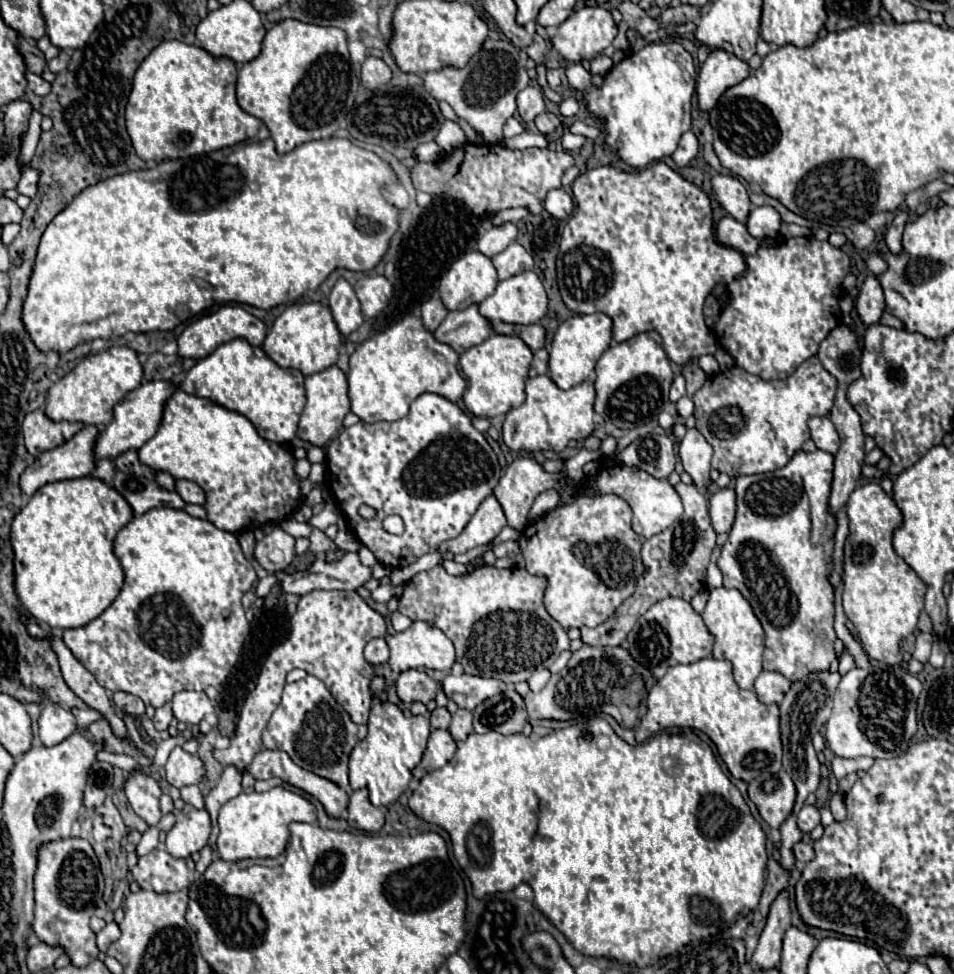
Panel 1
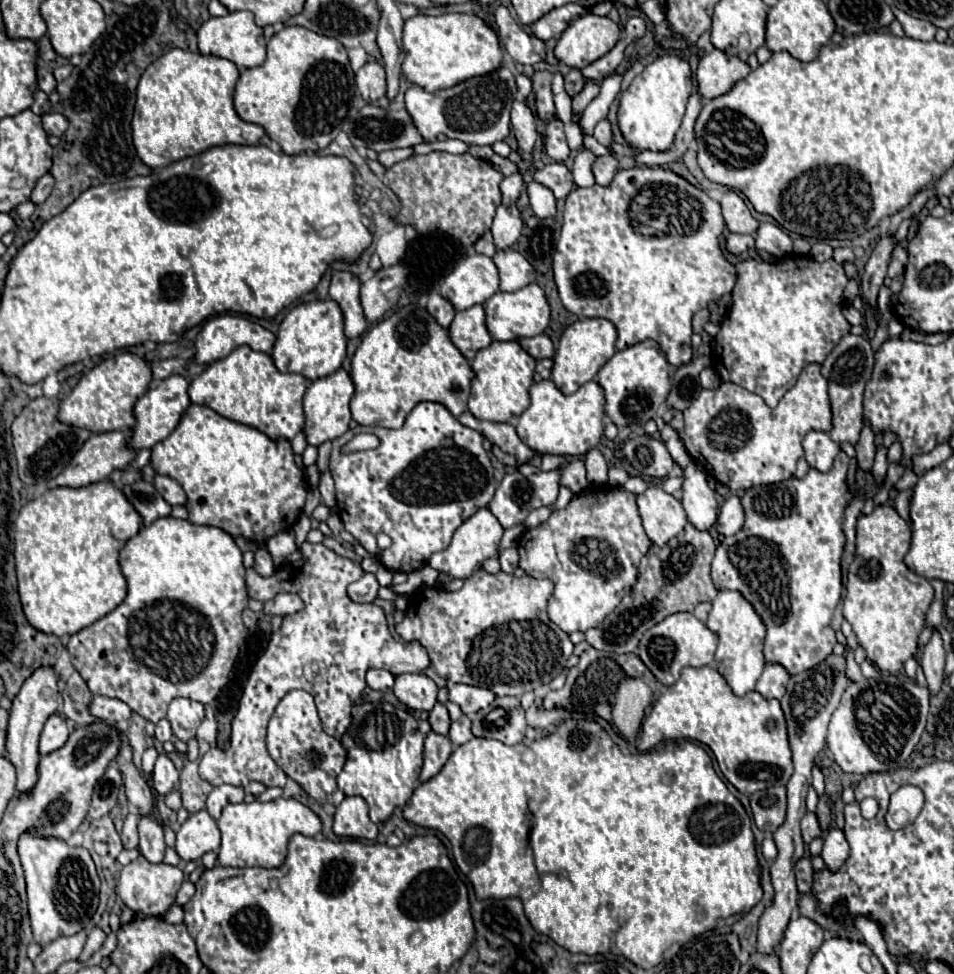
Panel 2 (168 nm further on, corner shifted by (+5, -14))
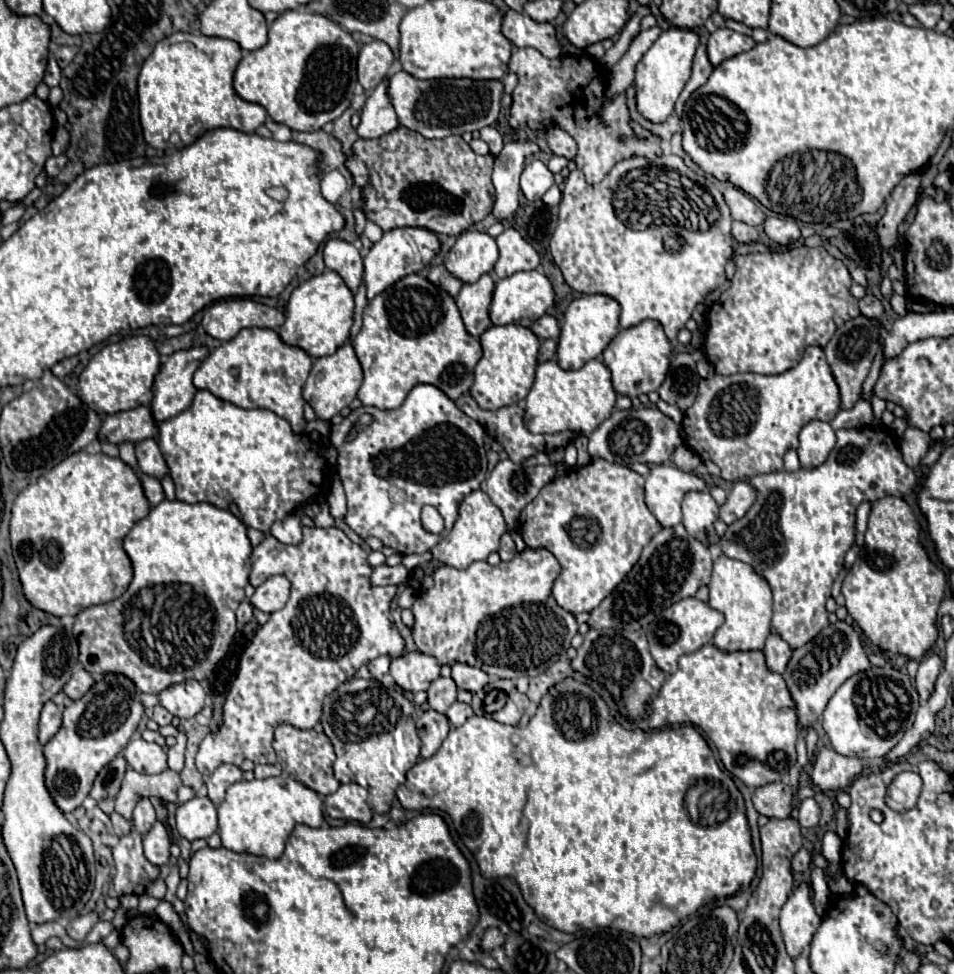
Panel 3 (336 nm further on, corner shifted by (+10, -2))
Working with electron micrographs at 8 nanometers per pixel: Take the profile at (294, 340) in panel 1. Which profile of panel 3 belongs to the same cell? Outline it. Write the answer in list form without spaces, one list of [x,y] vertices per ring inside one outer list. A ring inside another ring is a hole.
[[[326,269],[324,273],[310,277],[292,291],[286,307],[286,321],[278,333],[284,343],[298,345],[312,357],[332,355],[340,345],[346,343],[354,323],[352,317],[354,317],[354,295],[350,287],[336,271]]]

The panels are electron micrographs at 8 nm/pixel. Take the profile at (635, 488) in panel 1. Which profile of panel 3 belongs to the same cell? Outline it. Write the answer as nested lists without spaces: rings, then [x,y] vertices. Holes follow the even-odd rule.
[[[654,465],[646,477],[646,505],[662,527],[674,527],[682,521],[680,503],[688,489],[710,491],[712,483],[694,473],[680,471],[676,465]]]

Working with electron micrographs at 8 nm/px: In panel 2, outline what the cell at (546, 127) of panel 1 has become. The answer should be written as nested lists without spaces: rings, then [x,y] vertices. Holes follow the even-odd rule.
[[[551,119],[543,131],[543,145],[545,151],[551,159],[555,161],[565,161],[571,153],[565,133],[563,133],[563,123],[559,119]]]

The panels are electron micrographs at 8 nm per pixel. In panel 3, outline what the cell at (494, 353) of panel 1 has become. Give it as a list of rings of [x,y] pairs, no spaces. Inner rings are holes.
[[[502,325],[490,327],[480,335],[484,355],[474,371],[474,385],[470,395],[482,409],[500,409],[506,405],[516,405],[526,399],[538,365],[540,339],[522,325]]]

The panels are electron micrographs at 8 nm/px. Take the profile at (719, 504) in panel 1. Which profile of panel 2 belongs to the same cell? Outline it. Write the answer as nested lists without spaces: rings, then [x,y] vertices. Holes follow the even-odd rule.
[[[731,495],[729,499],[725,499],[725,503],[721,505],[719,509],[719,515],[717,515],[717,523],[715,523],[715,529],[729,537],[729,535],[735,535],[741,527],[743,527],[743,507],[741,507],[741,499],[737,495]]]

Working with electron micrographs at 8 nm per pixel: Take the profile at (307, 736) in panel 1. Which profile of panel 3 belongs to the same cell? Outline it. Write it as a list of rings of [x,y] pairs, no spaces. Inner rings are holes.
[[[282,725],[274,732],[275,751],[284,751],[284,771],[288,771],[292,777],[296,777],[300,783],[304,783],[306,787],[314,789],[320,795],[330,795],[334,793],[340,783],[334,779],[332,775],[332,763],[334,763],[334,749],[330,739],[326,739],[324,733],[318,733],[314,729],[310,731],[298,731],[296,727],[290,725]]]

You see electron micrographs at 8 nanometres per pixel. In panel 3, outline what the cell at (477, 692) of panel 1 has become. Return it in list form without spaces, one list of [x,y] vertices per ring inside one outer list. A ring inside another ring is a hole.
[[[456,663],[452,667],[452,679],[456,681],[458,689],[466,689],[470,693],[478,693],[488,683],[488,675],[482,669],[466,663]]]

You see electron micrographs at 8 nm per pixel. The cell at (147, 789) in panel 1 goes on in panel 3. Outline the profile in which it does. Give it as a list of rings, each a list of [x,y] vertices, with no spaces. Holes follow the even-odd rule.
[[[154,823],[150,833],[144,837],[146,859],[158,867],[168,865],[170,859],[170,835],[162,823]]]

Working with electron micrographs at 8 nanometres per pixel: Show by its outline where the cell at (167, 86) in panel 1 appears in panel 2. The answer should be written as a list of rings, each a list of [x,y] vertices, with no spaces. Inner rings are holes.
[[[171,49],[151,63],[139,79],[131,121],[133,145],[139,159],[155,169],[219,145],[257,145],[265,135],[263,127],[245,123],[233,109],[237,79],[235,63],[183,49]]]

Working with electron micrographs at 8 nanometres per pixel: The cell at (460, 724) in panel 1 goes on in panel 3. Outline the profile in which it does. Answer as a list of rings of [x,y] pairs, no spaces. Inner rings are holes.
[[[460,701],[452,703],[452,705],[448,707],[448,711],[446,711],[446,717],[450,719],[450,723],[452,723],[454,727],[460,727],[470,715],[472,715],[472,707],[466,705],[466,703],[460,703]]]

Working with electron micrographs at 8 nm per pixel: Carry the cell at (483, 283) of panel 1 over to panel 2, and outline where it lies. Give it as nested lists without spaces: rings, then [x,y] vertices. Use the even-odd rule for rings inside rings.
[[[469,255],[465,257],[451,275],[443,281],[439,293],[447,299],[455,311],[465,311],[473,305],[483,305],[491,295],[499,291],[497,267],[491,257]]]

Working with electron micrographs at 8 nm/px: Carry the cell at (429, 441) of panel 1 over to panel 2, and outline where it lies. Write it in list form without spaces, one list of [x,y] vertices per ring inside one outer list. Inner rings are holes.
[[[427,401],[427,403],[419,403],[419,405],[407,415],[405,425],[403,425],[401,429],[397,429],[397,431],[393,431],[393,429],[383,429],[383,427],[357,427],[355,431],[349,431],[349,433],[345,433],[343,437],[335,439],[335,441],[333,441],[331,465],[329,465],[329,467],[331,467],[331,475],[333,475],[333,479],[335,479],[335,489],[337,489],[337,505],[335,505],[335,511],[339,513],[345,529],[365,547],[367,553],[375,555],[375,557],[379,559],[379,563],[381,563],[383,567],[387,567],[389,571],[395,571],[395,573],[411,573],[411,571],[417,571],[417,569],[425,567],[425,565],[429,563],[429,557],[431,557],[433,553],[445,551],[445,549],[449,547],[449,543],[451,543],[451,539],[453,539],[453,533],[463,525],[463,521],[467,521],[471,515],[475,515],[481,507],[487,507],[487,503],[493,499],[493,493],[495,493],[495,489],[497,489],[497,481],[495,481],[495,477],[493,477],[493,467],[491,467],[489,455],[485,453],[481,441],[483,441],[483,435],[481,435],[481,433],[477,433],[477,431],[461,425],[441,403],[429,403],[429,401]],[[357,433],[375,433],[375,435],[381,439],[381,445],[379,445],[377,449],[373,449],[373,451],[341,453],[341,447],[343,447],[349,439],[353,439]],[[377,533],[387,533],[387,535],[393,539],[393,545],[391,545],[389,549],[379,549],[379,547],[377,547],[377,539],[375,539]]]

